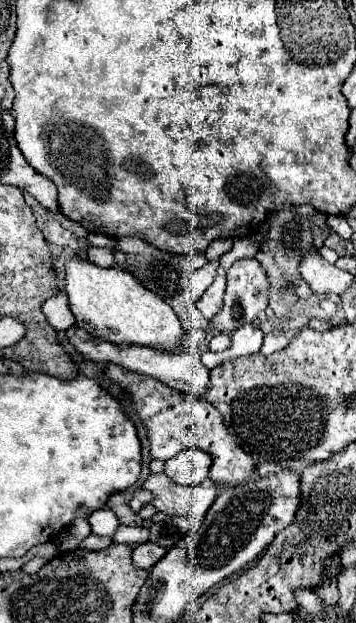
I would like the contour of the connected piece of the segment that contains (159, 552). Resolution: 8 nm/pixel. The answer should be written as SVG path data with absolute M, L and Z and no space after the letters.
M152 542L140 544L132 554L134 556L134 566L138 566L142 570L150 570L164 554L166 554L166 548L158 546L158 544L152 544Z

